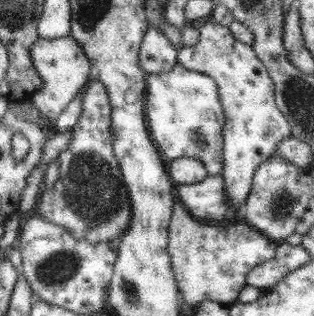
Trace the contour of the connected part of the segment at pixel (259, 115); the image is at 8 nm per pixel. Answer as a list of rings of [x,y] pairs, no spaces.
[[[215,19],[206,21],[198,29],[200,32],[199,41],[191,47],[182,47],[179,50],[177,54],[178,64],[184,66],[187,70],[194,70],[213,78],[217,89],[219,89],[219,100],[225,115],[225,124],[222,129],[224,170],[221,174],[225,182],[226,198],[230,200],[230,206],[233,206],[236,210],[235,220],[239,220],[237,212],[248,198],[257,168],[265,160],[274,156],[282,141],[293,137],[291,125],[276,105],[274,82],[268,75],[265,65],[257,58],[255,49],[251,45],[235,39],[229,27],[217,23]]]

